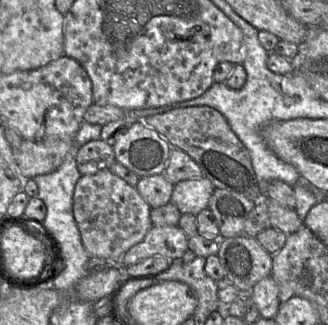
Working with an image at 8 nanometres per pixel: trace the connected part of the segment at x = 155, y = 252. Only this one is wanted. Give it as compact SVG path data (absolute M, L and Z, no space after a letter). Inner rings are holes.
M152 226L145 238L122 257L122 266L129 267L153 256L178 259L189 249L187 235L178 226Z

